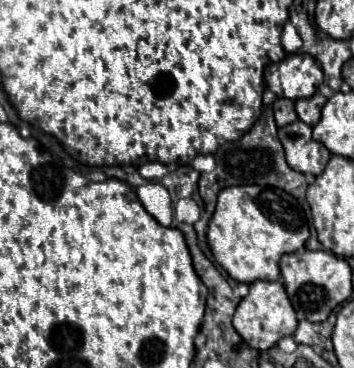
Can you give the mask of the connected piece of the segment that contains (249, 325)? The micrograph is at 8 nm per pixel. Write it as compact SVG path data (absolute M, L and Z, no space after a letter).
M253 281L249 295L241 299L233 315L233 327L251 349L261 349L261 351L267 351L273 345L277 345L281 337L293 335L297 329L297 317L295 317L295 309L289 303L283 283L281 281Z

